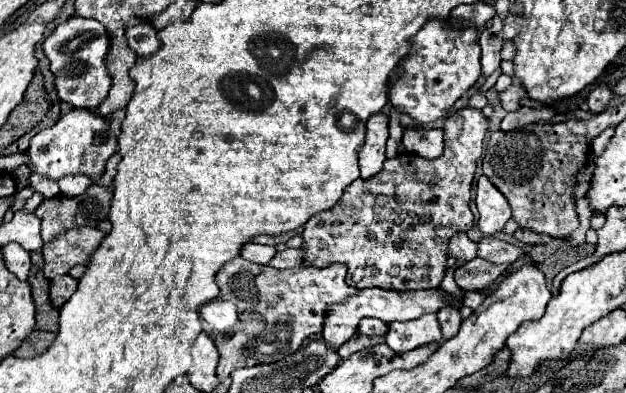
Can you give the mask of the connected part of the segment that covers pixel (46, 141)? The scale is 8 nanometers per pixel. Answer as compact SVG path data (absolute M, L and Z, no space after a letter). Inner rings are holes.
M73 108L67 114L63 114L51 128L45 128L37 132L29 142L29 158L31 158L31 174L61 180L69 174L83 174L93 180L93 184L99 182L103 176L103 168L99 166L99 152L115 152L117 150L117 134L109 128L107 120L101 116L91 114L83 108Z

